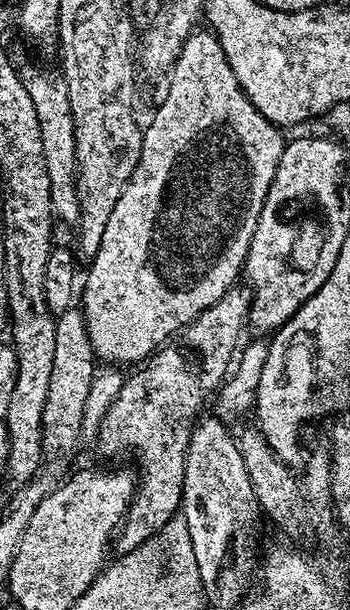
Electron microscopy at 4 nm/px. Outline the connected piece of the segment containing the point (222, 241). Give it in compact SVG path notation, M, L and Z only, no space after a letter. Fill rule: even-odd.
M197 29L192 32L192 36L188 38L182 45L180 50L180 55L176 59L176 63L170 69L170 76L172 75L172 80L168 83L168 92L164 95L164 100L160 103L160 108L152 115L152 120L146 123L143 128L144 140L142 141L142 153L141 160L138 161L137 168L134 169L133 176L130 177L129 183L124 189L122 189L122 195L118 198L118 203L114 206L114 213L110 216L110 221L106 224L106 231L102 236L102 243L98 249L98 253L93 259L87 264L88 276L83 276L82 279L82 310L84 316L86 317L86 329L90 333L90 345L94 349L97 360L103 361L105 359L105 364L108 365L120 365L116 363L136 363L132 365L140 365L145 362L159 348L161 345L167 344L168 339L171 337L175 331L183 332L188 325L198 318L199 314L206 309L210 309L218 300L223 297L232 287L237 286L238 280L241 278L242 272L244 270L244 259L248 256L248 250L250 249L250 241L254 237L254 229L258 225L258 217L262 213L262 205L266 201L266 193L270 189L270 185L274 181L274 173L278 169L278 161L282 157L284 152L284 144L286 142L285 132L281 128L277 127L276 124L272 123L266 117L262 117L262 113L258 113L258 109L254 109L254 105L246 97L246 93L238 85L238 81L234 77L234 69L230 69L230 65L226 61L226 53L222 51L222 45L216 40L216 36L212 34L211 31L207 29Z

